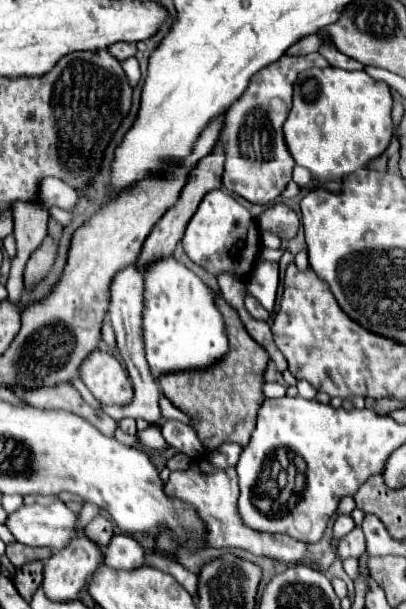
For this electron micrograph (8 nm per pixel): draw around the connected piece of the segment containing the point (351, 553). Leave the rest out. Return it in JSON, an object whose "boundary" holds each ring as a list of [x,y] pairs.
{"boundary":[[[354,527],[348,535],[344,535],[338,543],[338,557],[360,557],[366,551],[366,537],[360,527]]]}

